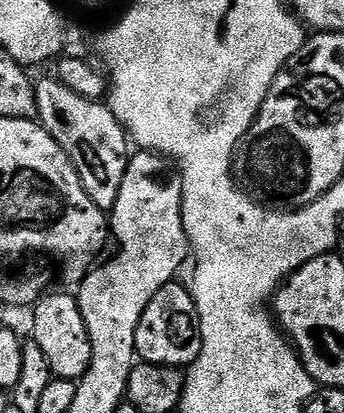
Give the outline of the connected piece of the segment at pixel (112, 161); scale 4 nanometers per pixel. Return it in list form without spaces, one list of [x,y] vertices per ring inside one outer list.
[[[58,78],[38,81],[35,84],[35,97],[39,110],[38,123],[42,124],[67,152],[67,157],[73,162],[89,198],[93,198],[99,208],[114,208],[117,194],[121,194],[121,182],[125,182],[127,173],[127,129],[111,113],[106,103],[73,94],[73,90]]]

